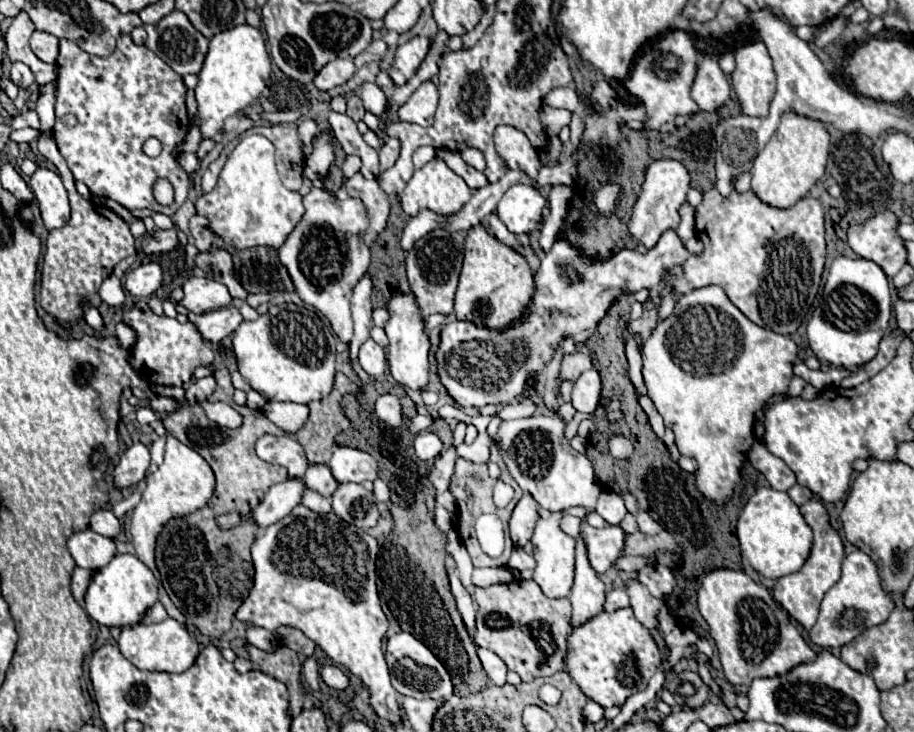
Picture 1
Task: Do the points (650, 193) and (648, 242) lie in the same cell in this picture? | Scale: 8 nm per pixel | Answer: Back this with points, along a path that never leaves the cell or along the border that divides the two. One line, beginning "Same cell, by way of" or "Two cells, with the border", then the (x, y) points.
Same cell, by way of (643, 217)

